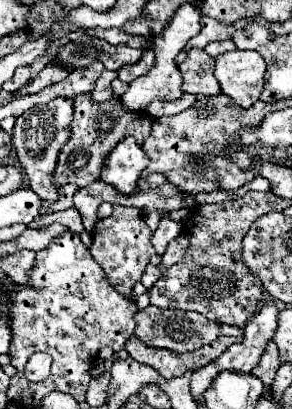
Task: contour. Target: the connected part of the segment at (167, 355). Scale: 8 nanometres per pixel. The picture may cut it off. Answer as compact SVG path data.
M133 336L133 338L129 338L125 350L133 358L137 358L137 362L153 366L163 378L177 378L189 370L197 370L197 368L217 360L223 354L223 336L219 336L209 346L203 346L199 350L185 352L185 354L151 348L151 346L143 344L137 336Z

